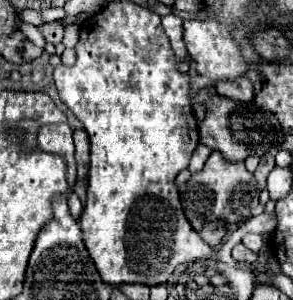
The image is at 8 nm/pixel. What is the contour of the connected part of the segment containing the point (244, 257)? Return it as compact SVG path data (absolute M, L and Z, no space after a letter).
M243 243L235 245L233 251L231 251L231 255L233 255L233 259L239 261L239 263L255 263L255 261L257 261L257 253L253 253L251 249L245 249Z

